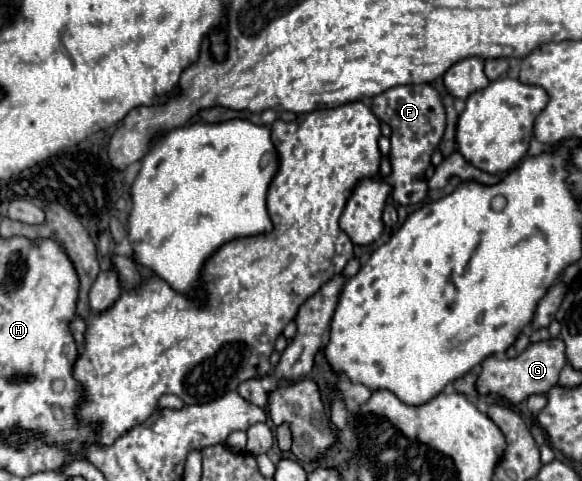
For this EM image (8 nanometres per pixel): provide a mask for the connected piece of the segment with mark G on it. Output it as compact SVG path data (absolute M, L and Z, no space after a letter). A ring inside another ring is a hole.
M562 339L532 343L524 353L520 353L514 359L502 359L502 361L496 357L484 359L478 381L476 381L476 389L480 395L494 393L494 395L502 395L510 403L520 403L528 399L530 395L548 393L558 383L558 373L564 363L566 363L566 355L564 355Z

